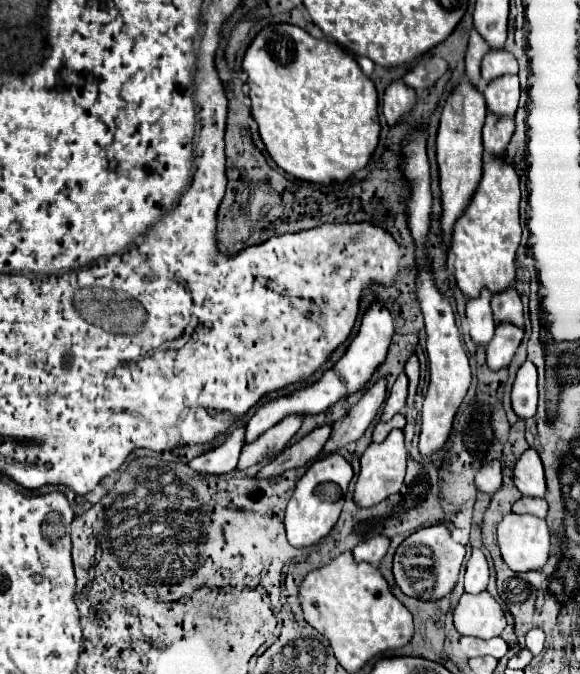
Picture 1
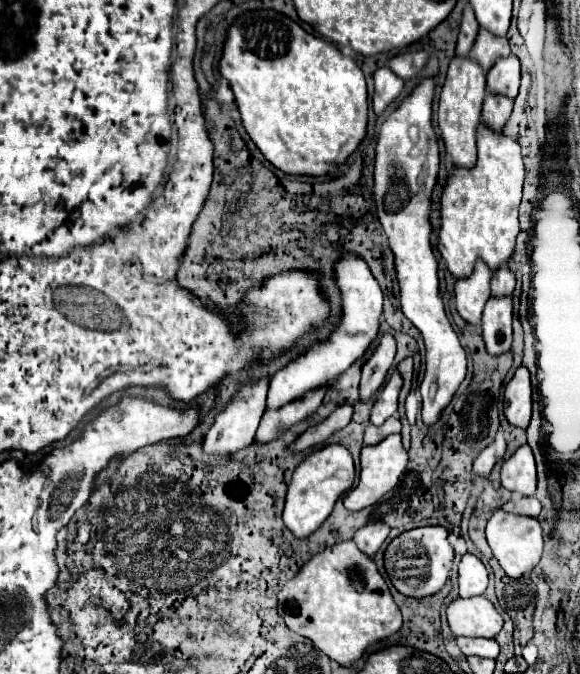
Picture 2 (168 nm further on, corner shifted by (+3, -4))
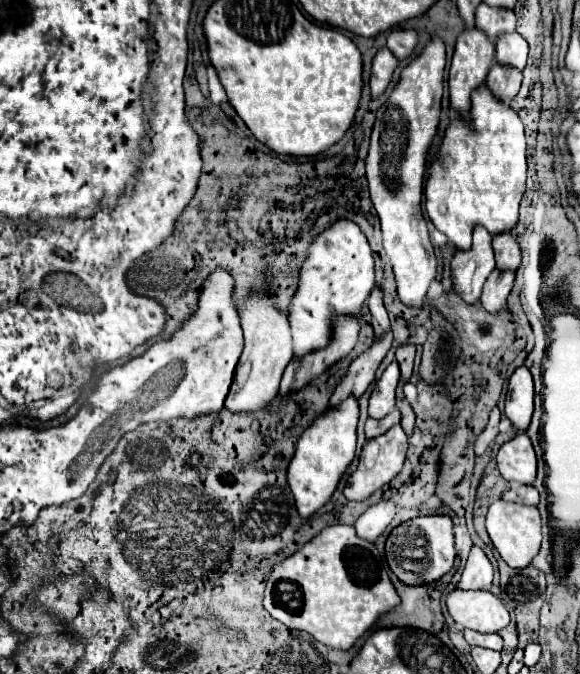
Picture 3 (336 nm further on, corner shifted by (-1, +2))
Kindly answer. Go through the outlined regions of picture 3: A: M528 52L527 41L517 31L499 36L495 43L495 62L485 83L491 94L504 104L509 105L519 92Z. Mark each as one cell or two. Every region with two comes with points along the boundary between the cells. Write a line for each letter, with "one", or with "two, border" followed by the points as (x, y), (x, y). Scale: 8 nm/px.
A: two, border (495, 61), (497, 64), (512, 67), (521, 73)

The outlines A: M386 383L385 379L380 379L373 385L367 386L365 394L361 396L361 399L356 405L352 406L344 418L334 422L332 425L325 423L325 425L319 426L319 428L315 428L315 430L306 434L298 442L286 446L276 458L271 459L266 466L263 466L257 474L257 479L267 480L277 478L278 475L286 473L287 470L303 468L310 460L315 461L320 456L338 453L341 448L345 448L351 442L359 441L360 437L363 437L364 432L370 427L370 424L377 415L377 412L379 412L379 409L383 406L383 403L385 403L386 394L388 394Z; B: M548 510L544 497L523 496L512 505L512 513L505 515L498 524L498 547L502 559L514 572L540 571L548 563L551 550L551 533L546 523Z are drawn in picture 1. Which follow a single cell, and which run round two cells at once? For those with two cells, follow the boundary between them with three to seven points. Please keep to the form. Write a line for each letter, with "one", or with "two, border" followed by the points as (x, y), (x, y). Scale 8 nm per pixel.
A: two, border (331, 425), (329, 436), (320, 450), (321, 455)
B: two, border (512, 513), (527, 513), (545, 519)

